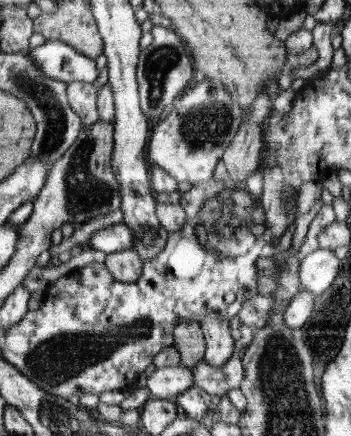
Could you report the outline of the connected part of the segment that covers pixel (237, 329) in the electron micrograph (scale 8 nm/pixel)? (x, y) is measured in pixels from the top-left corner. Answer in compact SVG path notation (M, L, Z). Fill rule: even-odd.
M259 293L245 301L241 310L233 316L230 325L236 351L242 347L247 348L254 339L254 334L269 324L273 303L274 298Z

